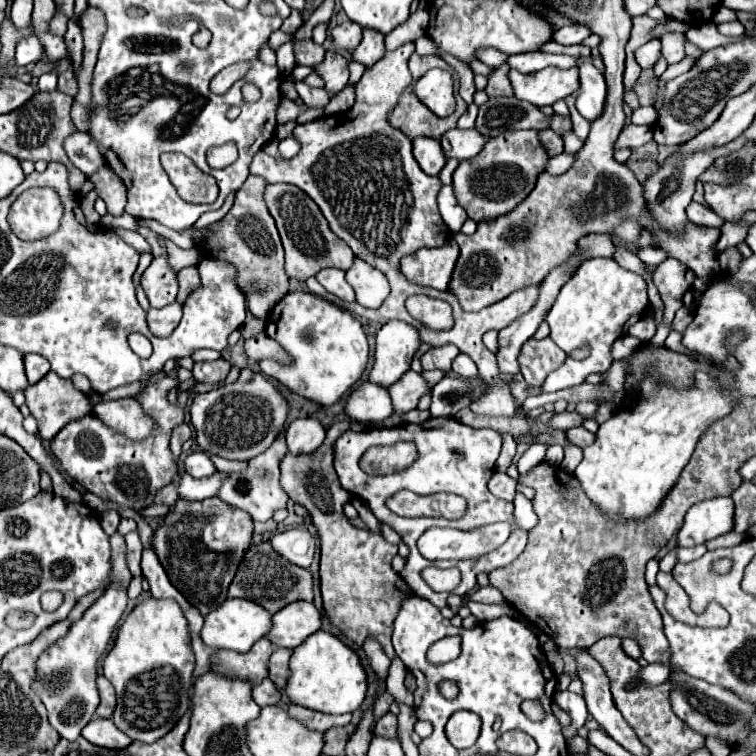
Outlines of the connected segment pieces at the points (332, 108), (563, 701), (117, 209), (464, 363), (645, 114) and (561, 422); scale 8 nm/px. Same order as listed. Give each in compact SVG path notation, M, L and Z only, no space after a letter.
M342 89L334 99L330 99L330 103L324 107L326 115L336 115L336 113L346 113L352 105L354 105L354 89Z
M564 691L564 693L558 693L556 699L554 699L570 717L572 717L572 723L570 727L564 729L564 739L570 741L572 737L578 735L578 729L584 725L586 717L588 717L588 709L586 709L586 701L582 695L578 693L570 693L570 691Z
M104 165L98 169L98 177L92 177L92 183L98 195L104 199L108 213L120 215L126 207L126 187L122 179L108 165Z
M460 353L460 355L454 359L452 371L454 371L456 375L460 375L460 377L466 377L466 379L476 377L476 365L474 365L474 361L472 361L470 357L466 357L464 353Z
M638 107L638 109L634 109L634 113L632 113L632 123L636 123L636 125L654 127L656 119L658 119L658 113L656 113L654 107Z
M564 411L564 413L556 413L556 415L552 415L552 419L550 419L548 423L550 423L552 429L568 431L570 427L578 427L578 425L582 425L582 415L574 413L574 411L572 411L572 413Z

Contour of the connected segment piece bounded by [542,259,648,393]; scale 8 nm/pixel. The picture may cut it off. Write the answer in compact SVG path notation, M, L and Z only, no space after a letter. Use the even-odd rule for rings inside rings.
M590 259L584 261L574 273L576 277L570 279L570 285L562 287L562 293L558 295L556 303L552 305L546 323L550 325L550 339L568 355L564 365L558 371L552 371L544 385L542 393L556 393L566 387L574 387L584 383L584 379L590 373L604 373L610 365L610 347L612 343L626 335L628 327L634 325L646 305L646 283L642 277L634 275L632 271L622 269L614 259ZM588 347L588 357L574 359L574 351Z

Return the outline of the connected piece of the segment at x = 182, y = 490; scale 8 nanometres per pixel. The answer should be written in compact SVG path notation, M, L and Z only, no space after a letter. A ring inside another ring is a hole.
M182 473L174 479L178 487L178 501L202 501L208 497L214 497L218 491L218 485L222 483L222 473L214 473L208 479L194 479L188 473Z

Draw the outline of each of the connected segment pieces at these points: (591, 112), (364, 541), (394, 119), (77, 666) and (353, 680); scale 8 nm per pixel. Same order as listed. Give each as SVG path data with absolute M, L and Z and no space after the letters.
M580 63L580 97L576 109L588 121L596 121L604 113L606 105L606 81L604 75L592 63Z
M338 421L336 431L332 429L332 437L328 433L326 437L326 451L320 449L310 455L292 455L286 453L286 457L280 463L282 477L280 485L282 489L294 499L296 503L304 505L310 511L310 517L314 521L314 527L320 535L320 591L322 601L326 609L326 617L330 623L338 625L348 639L362 645L366 635L372 635L380 641L388 657L394 657L394 649L390 643L392 637L392 623L398 615L398 605L410 597L410 587L406 581L402 581L400 575L396 575L390 567L392 557L398 553L396 545L386 543L382 535L368 533L368 529L352 527L348 517L344 515L342 507L348 503L350 495L346 489L342 489L338 475L334 471L334 441L350 429L350 421Z
M457 76L454 79L454 96L458 105L456 105L455 111L450 117L446 117L446 119L436 117L412 93L406 93L406 97L400 97L400 103L390 113L390 123L410 139L416 139L420 135L440 139L448 129L456 127L456 121L466 111L466 103L464 103L464 99L460 97L458 92L460 80Z
M120 581L112 583L110 589L106 589L106 593L84 611L82 619L70 627L68 635L62 637L58 645L52 645L50 651L42 653L42 657L38 659L38 679L34 681L34 691L48 709L50 725L60 733L60 737L68 741L76 741L80 737L82 727L92 721L94 711L100 703L96 689L96 665L98 659L104 655L112 639L112 631L118 625L126 605L126 587Z
M318 631L314 637L308 637L298 649L294 649L290 659L290 677L286 693L292 703L304 705L322 713L354 713L368 691L366 671L360 657L346 643L328 631Z

